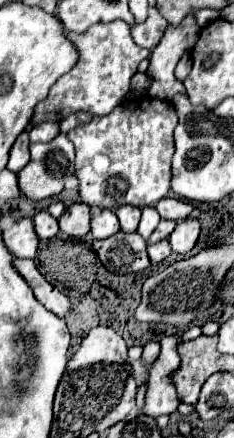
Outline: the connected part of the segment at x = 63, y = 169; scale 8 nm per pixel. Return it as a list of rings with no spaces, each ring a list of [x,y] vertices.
[[[65,134],[45,144],[31,144],[31,160],[17,174],[21,192],[39,202],[53,198],[63,190],[69,174],[75,170],[75,150]]]

